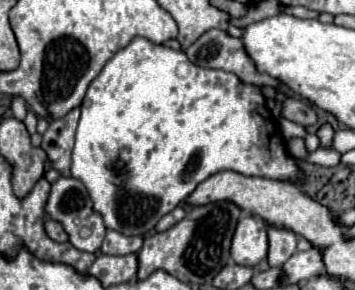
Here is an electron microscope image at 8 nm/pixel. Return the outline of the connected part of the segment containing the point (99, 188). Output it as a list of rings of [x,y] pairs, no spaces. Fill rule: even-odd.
[[[134,38],[126,48],[114,54],[114,58],[92,80],[82,106],[74,108],[64,118],[50,122],[42,136],[42,150],[52,166],[45,172],[44,178],[53,183],[61,174],[70,176],[72,164],[72,176],[84,182],[94,210],[102,216],[106,228],[124,236],[150,234],[164,214],[182,204],[198,184],[218,170],[234,170],[244,176],[288,182],[304,178],[296,158],[288,152],[286,140],[282,138],[280,126],[272,112],[268,108],[264,112],[264,94],[260,86],[246,84],[232,72],[196,66],[184,52],[154,44],[148,38]],[[178,70],[186,70],[186,74],[182,76]]]

